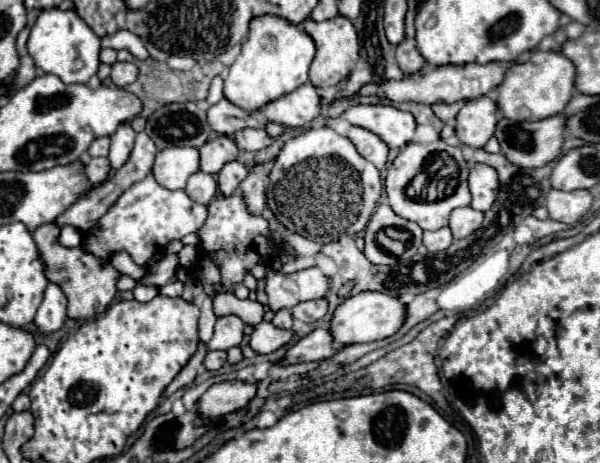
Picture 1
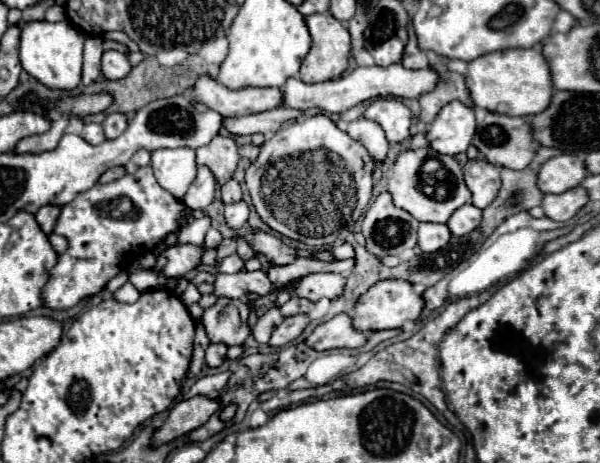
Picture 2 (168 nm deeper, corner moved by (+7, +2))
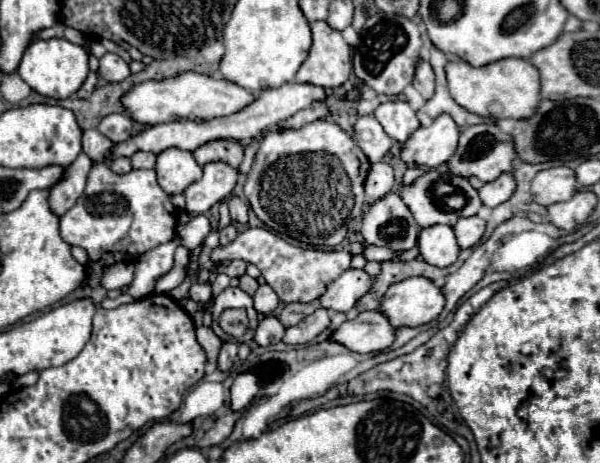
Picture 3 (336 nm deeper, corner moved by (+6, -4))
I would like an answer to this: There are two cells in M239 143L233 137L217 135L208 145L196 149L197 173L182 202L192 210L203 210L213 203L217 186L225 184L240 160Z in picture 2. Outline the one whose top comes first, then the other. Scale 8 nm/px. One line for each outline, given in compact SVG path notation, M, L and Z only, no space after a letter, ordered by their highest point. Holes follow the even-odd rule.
M217 135L208 145L196 149L196 166L207 167L218 184L225 184L240 160L239 143L233 137Z
M198 166L195 179L189 184L182 202L189 209L203 210L216 199L217 186L213 173L205 166Z

